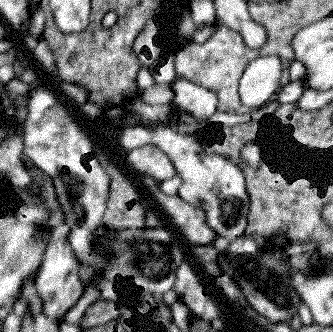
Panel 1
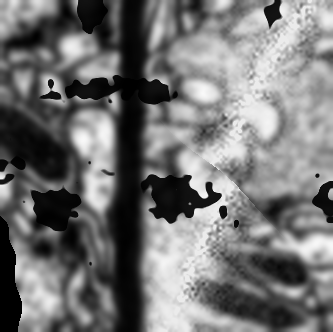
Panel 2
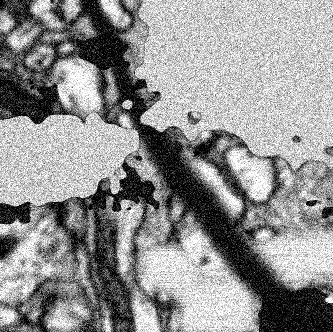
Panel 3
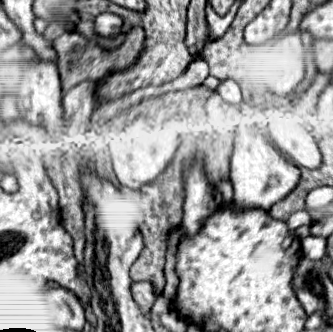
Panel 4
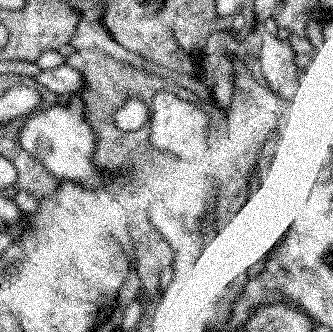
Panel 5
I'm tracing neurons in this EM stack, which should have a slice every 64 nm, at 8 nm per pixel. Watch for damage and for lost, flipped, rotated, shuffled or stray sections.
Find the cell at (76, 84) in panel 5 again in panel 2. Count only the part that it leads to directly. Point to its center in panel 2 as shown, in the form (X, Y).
(183, 112)

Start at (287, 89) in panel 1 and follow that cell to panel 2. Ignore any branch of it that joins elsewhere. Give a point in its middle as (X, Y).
(326, 44)

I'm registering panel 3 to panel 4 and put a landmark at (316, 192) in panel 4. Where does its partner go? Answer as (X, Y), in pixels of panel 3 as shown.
(262, 230)

